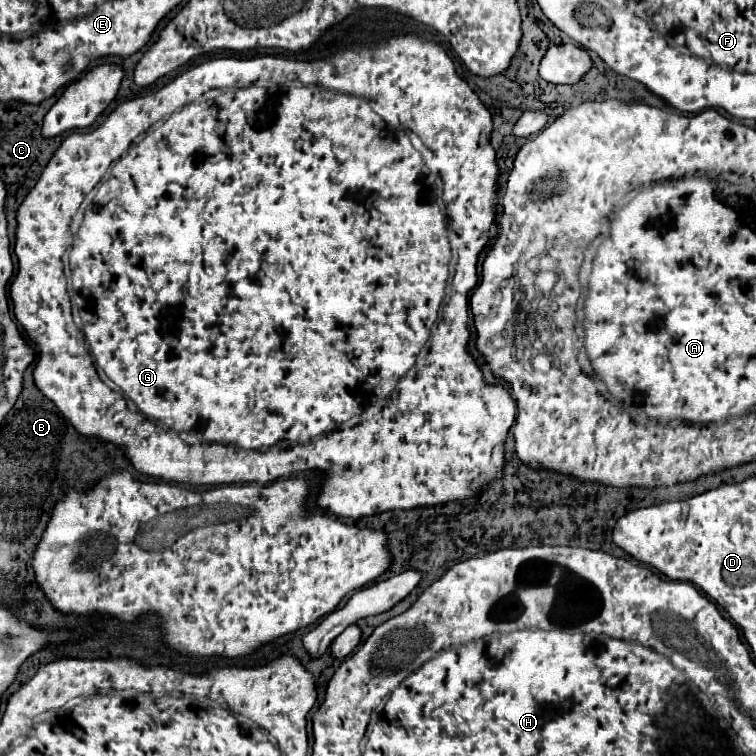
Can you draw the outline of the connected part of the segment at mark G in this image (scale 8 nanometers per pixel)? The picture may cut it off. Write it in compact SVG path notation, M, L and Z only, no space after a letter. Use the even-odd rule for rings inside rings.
M412 34L390 38L378 48L342 50L328 60L301 61L271 54L257 55L250 60L219 57L194 66L154 94L122 102L94 132L74 132L60 144L38 184L30 190L18 210L14 246L18 274L10 284L10 298L16 320L38 346L34 368L38 390L58 406L80 434L122 444L138 472L166 482L206 486L236 482L266 484L300 470L324 470L326 480L322 484L318 506L342 518L434 506L478 494L502 476L504 440L516 418L516 402L512 396L500 386L488 386L482 370L466 350L470 338L468 292L478 282L478 254L488 244L486 240L496 236L494 208L498 198L498 166L494 148L490 146L490 132L492 116L488 108L456 74L450 56L438 44L424 42ZM114 162L112 176L100 184L86 214L81 212L80 204L86 194ZM441 181L444 183L444 206L434 200L430 190L430 185L439 185ZM448 264L456 264L456 272L450 300L440 306Z

